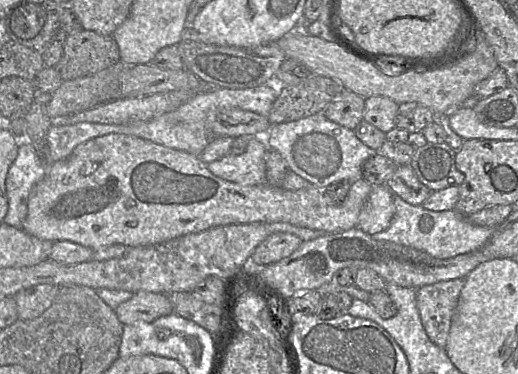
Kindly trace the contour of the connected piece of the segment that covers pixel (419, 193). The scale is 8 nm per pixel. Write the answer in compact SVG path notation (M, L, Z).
M410 165L398 166L385 185L411 205L422 205L432 191L421 183Z

